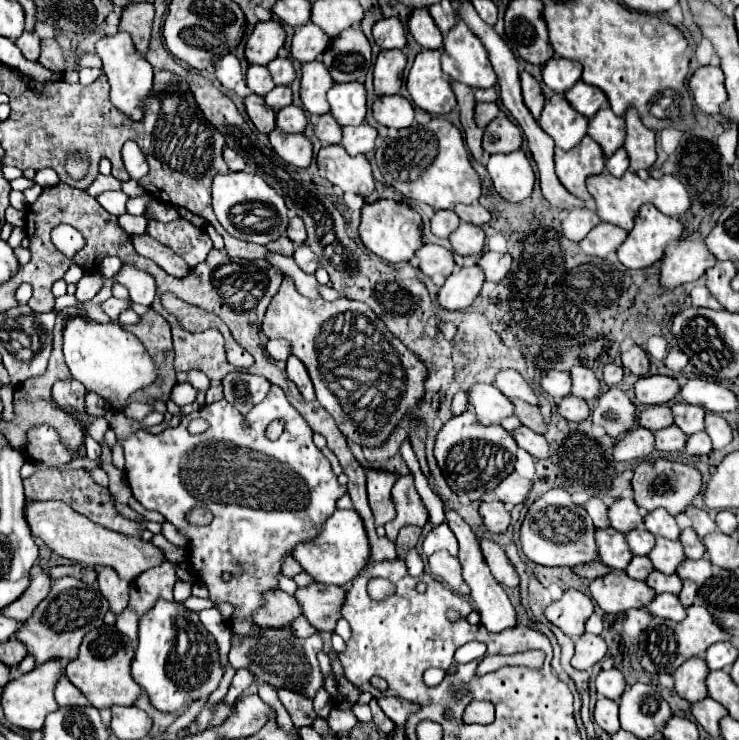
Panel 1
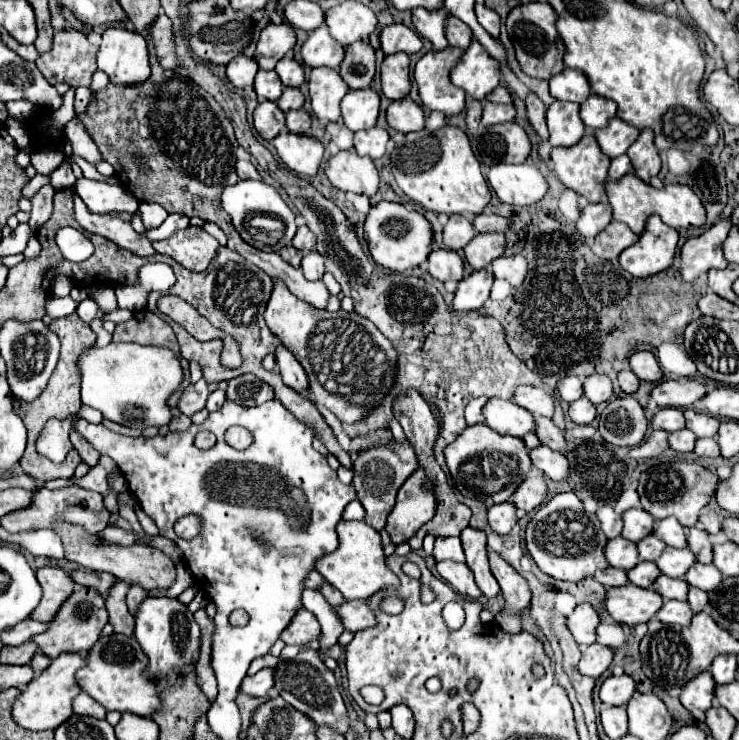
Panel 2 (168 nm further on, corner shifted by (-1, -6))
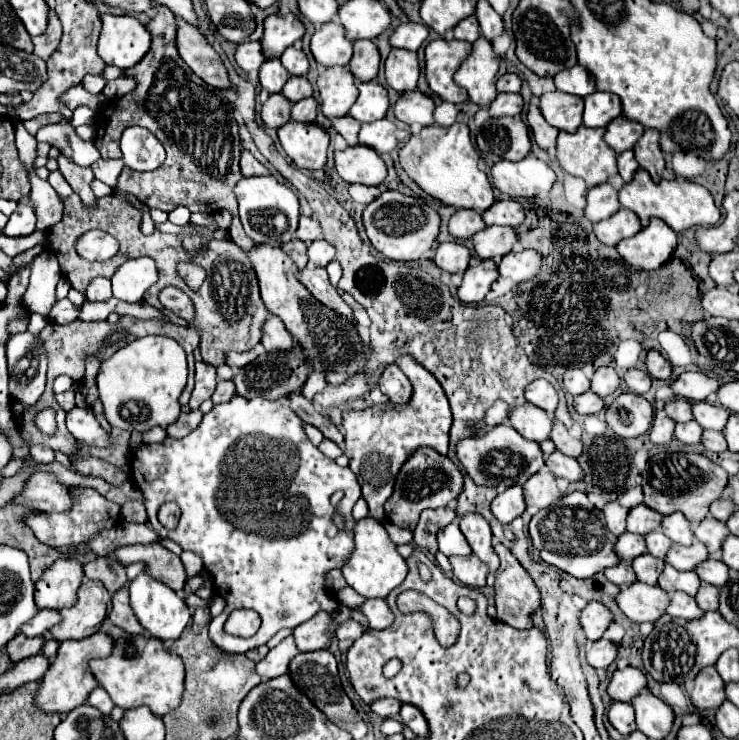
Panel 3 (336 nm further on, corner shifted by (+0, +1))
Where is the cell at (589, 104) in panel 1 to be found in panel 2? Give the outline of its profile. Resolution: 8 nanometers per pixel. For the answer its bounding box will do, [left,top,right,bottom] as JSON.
[581,94,617,130]

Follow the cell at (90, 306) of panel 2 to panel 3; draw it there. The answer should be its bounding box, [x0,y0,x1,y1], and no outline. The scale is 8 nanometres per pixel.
[50,299,82,323]

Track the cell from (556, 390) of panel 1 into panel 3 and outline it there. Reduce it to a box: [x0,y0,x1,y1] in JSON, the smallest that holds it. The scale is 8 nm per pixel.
[564,369,590,395]

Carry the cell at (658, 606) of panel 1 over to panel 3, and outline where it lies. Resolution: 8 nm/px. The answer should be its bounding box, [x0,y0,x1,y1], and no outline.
[666,591,702,621]

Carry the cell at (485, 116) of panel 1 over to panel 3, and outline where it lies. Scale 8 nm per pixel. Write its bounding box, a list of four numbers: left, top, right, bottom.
[488,93,522,117]

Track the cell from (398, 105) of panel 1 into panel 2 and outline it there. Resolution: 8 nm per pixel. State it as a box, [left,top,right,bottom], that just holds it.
[387,98,425,134]

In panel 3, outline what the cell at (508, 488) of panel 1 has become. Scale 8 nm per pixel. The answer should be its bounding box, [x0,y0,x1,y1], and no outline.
[524,469,562,509]

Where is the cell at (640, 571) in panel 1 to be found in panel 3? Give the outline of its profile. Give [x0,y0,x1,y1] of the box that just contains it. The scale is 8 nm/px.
[632,553,664,585]

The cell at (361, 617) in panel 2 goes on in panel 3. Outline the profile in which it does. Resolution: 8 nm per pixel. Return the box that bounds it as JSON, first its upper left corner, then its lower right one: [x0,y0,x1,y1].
[360,599,394,629]

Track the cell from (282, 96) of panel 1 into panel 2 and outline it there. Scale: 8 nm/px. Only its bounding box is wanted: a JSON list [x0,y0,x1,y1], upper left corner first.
[277,86,305,112]

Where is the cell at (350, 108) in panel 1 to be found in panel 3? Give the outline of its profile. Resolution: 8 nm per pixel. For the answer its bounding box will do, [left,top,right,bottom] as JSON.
[348,81,388,123]

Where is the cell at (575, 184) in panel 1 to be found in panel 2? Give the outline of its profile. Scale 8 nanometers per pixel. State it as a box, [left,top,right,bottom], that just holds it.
[551,136,611,202]

